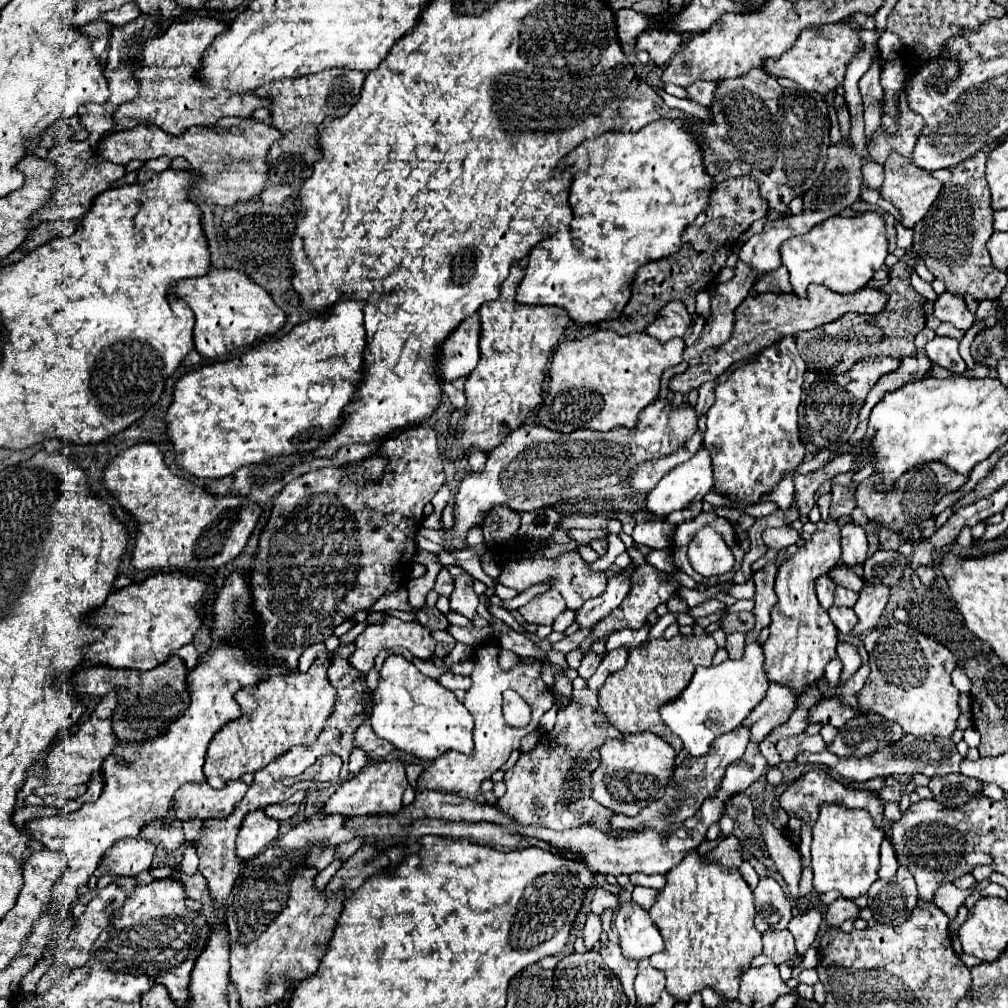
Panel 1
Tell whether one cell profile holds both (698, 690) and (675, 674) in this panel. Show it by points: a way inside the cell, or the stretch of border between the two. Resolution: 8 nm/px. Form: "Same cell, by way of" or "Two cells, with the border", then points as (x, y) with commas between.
Two cells, with the border (683, 748), (682, 739), (664, 724), (659, 713), (660, 708), (668, 702), (679, 698), (679, 695), (690, 685), (698, 666), (708, 667), (712, 665)

